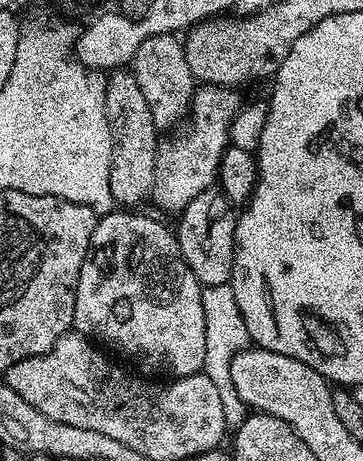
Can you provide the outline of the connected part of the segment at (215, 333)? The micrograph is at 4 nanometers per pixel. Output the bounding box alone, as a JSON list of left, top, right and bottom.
[201,284,250,426]

